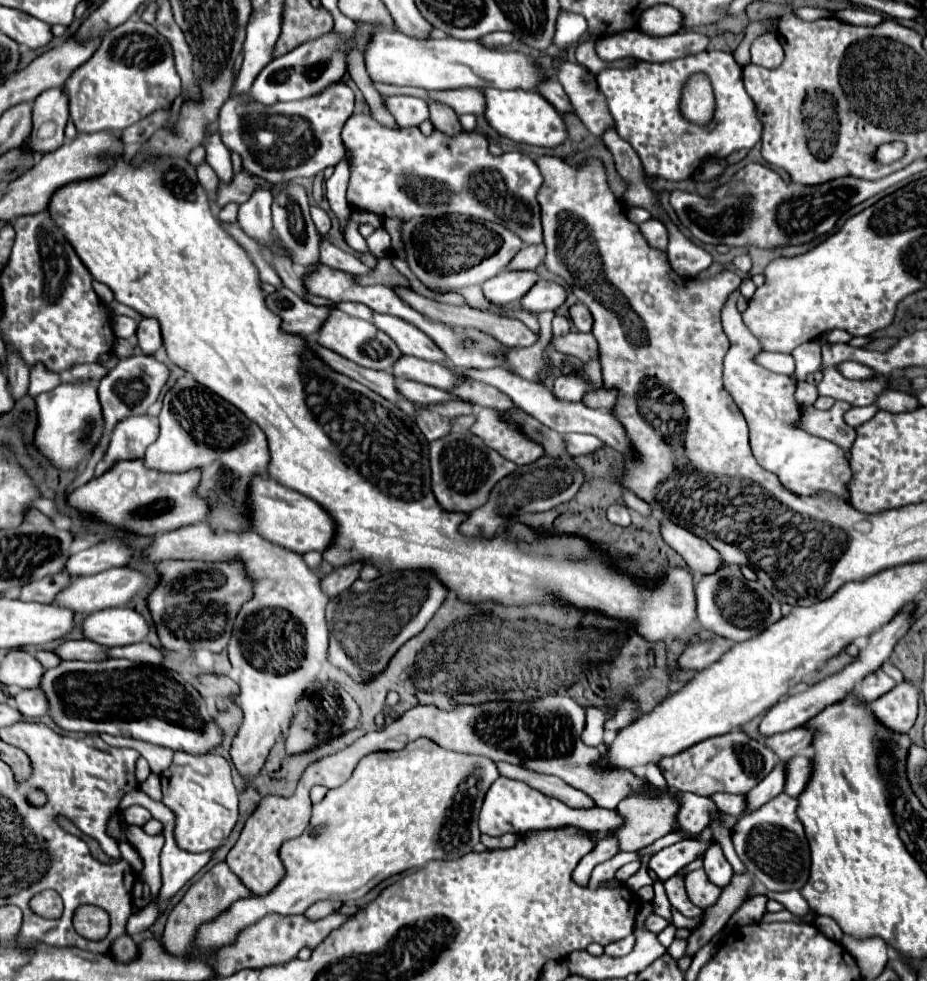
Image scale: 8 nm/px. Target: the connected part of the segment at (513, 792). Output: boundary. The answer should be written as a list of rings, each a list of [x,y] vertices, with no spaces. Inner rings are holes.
[[[498,777],[492,787],[488,789],[480,815],[478,815],[478,827],[480,833],[500,837],[504,833],[522,833],[530,829],[560,829],[566,825],[576,825],[580,829],[586,829],[590,833],[610,833],[624,825],[624,817],[616,809],[572,809],[566,807],[562,801],[554,797],[546,797],[540,791],[534,791],[532,787],[526,787],[526,783],[518,783],[514,779]]]

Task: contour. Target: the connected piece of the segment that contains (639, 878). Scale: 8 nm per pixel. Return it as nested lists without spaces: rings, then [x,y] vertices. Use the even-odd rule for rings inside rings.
[[[643,857],[641,859],[642,861],[642,867],[636,872],[632,877],[630,877],[626,881],[626,886],[632,891],[637,892],[641,887],[645,885],[653,885],[654,881],[649,876],[647,869],[646,869],[646,861],[648,861],[650,857]]]

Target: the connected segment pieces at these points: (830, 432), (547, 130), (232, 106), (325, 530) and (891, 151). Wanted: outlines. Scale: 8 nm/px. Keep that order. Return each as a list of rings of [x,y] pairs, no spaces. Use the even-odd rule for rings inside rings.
[[[836,401],[834,407],[828,411],[818,411],[814,407],[808,407],[802,409],[802,421],[798,425],[806,429],[810,435],[828,439],[838,447],[842,447],[844,451],[850,451],[856,439],[856,431],[852,427],[846,427],[842,419],[848,409],[852,409],[852,405],[846,401]]]
[[[484,89],[486,93],[486,119],[488,123],[504,137],[518,143],[528,143],[536,147],[554,149],[568,139],[566,123],[562,115],[540,95],[532,91],[502,91],[502,89]]]
[[[332,85],[320,95],[298,101],[280,101],[274,105],[256,103],[248,95],[232,95],[220,109],[218,133],[222,135],[222,143],[228,147],[228,151],[234,151],[242,157],[242,165],[246,171],[266,179],[272,185],[278,185],[296,177],[316,177],[326,167],[336,167],[336,163],[344,159],[344,147],[340,139],[342,123],[346,123],[352,111],[354,93],[348,85]]]
[[[268,477],[252,479],[250,493],[252,493],[250,495],[252,525],[264,539],[270,539],[270,543],[286,547],[288,551],[294,551],[298,555],[304,555],[310,551],[324,553],[332,545],[336,523],[314,499],[298,491],[292,491]]]
[[[886,143],[876,151],[876,159],[880,163],[892,163],[904,155],[904,145],[902,143]]]

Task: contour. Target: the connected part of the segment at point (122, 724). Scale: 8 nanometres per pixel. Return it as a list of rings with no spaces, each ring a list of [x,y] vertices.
[[[128,659],[108,661],[62,661],[48,669],[40,679],[40,689],[48,701],[48,713],[52,721],[70,733],[108,733],[150,741],[154,745],[170,747],[186,753],[208,753],[222,741],[222,731],[210,721],[208,707],[194,687],[184,687],[170,679],[170,675],[156,665],[130,663]]]

